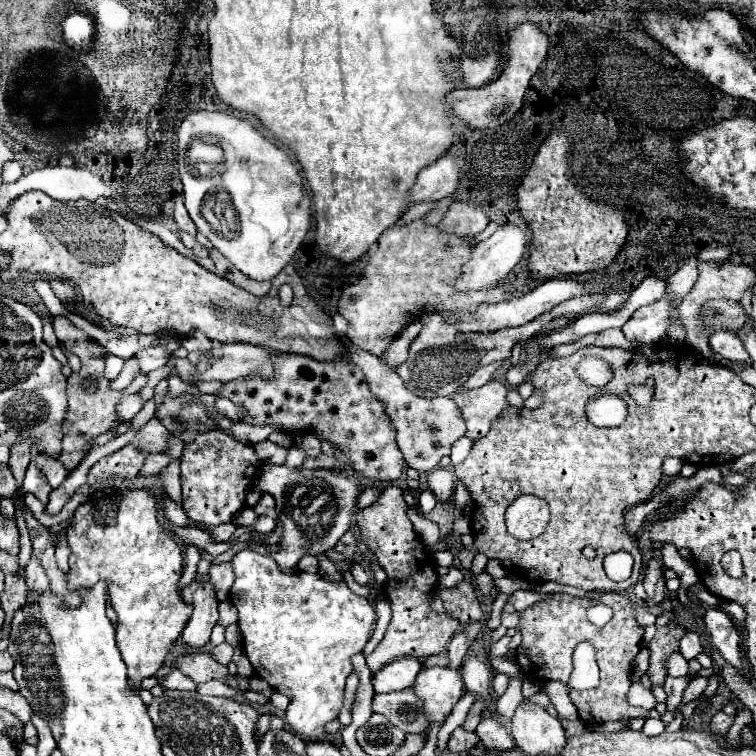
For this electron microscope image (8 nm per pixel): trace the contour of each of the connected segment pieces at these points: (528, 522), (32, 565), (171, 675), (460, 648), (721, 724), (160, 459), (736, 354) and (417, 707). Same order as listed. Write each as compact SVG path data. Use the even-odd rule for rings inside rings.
M520 496L506 510L508 532L520 540L540 536L548 524L548 518L548 504L538 496Z
M34 554L30 556L30 562L28 562L28 566L24 570L26 570L28 590L32 590L32 588L44 588L46 590L46 586L50 584L50 580L48 580L48 576L46 576L40 560Z
M170 670L166 676L160 678L160 684L164 688L176 688L176 690L196 690L196 682L192 682L188 676L184 676L180 670Z
M463 633L456 634L447 646L448 668L459 668L468 651L468 640Z
M722 710L720 712L716 712L714 714L714 718L712 718L712 730L714 732L718 732L718 734L726 734L728 732L728 728L734 724L734 716L730 716L730 714L724 714Z
M152 454L150 458L146 458L140 474L158 474L170 462L172 462L172 456L168 456L168 454Z
M716 330L710 336L710 348L728 360L736 360L742 364L746 364L750 360L748 352L742 346L742 340L734 332L728 332L728 330Z
M414 686L390 694L374 694L372 710L384 714L394 726L404 730L406 734L422 734L428 726L424 702L416 696Z

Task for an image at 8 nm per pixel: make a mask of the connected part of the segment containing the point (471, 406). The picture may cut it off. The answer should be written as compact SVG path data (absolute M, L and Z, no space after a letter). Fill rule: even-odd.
M490 380L476 390L468 390L464 396L458 392L454 394L454 400L466 420L466 436L470 440L480 440L488 434L492 422L502 416L504 408L508 408L506 394L508 388L498 380Z

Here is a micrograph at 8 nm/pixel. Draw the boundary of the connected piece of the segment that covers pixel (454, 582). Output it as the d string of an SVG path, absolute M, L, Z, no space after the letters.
M450 568L450 572L446 574L446 576L440 576L440 580L438 580L438 588L442 588L442 590L448 590L448 588L456 588L460 582L464 580L464 574L458 570L458 568Z

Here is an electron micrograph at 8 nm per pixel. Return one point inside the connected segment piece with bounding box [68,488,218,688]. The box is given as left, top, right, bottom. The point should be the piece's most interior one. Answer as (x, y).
(116, 535)

